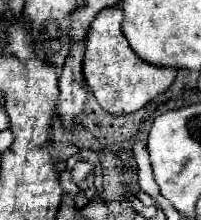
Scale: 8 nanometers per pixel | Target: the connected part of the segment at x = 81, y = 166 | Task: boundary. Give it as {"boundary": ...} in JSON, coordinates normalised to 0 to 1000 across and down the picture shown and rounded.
{"boundary":[[[393,727],[373,745],[373,764],[363,764],[363,827],[373,836],[413,836],[443,791],[463,791],[463,745],[443,745],[423,727]]]}

